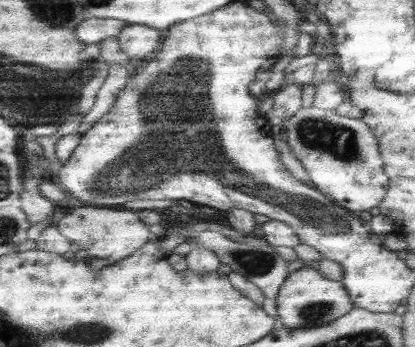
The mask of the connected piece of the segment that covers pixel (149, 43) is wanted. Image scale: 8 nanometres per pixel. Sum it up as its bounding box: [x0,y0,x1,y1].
[119,25,165,59]

